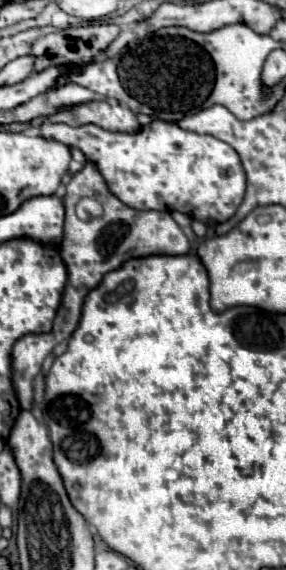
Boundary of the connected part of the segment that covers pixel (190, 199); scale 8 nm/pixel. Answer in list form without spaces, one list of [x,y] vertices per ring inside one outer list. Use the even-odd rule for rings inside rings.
[[[153,120],[135,134],[109,132],[95,124],[73,128],[67,124],[51,124],[51,122],[43,122],[39,130],[41,130],[41,136],[47,140],[61,142],[69,148],[79,148],[97,166],[109,190],[117,198],[121,198],[121,202],[125,202],[127,206],[133,206],[135,210],[169,210],[169,212],[179,210],[201,222],[215,220],[217,224],[221,224],[235,214],[245,194],[245,172],[241,168],[241,160],[237,152],[229,144],[213,136],[201,136],[195,132],[181,130],[175,122]]]

